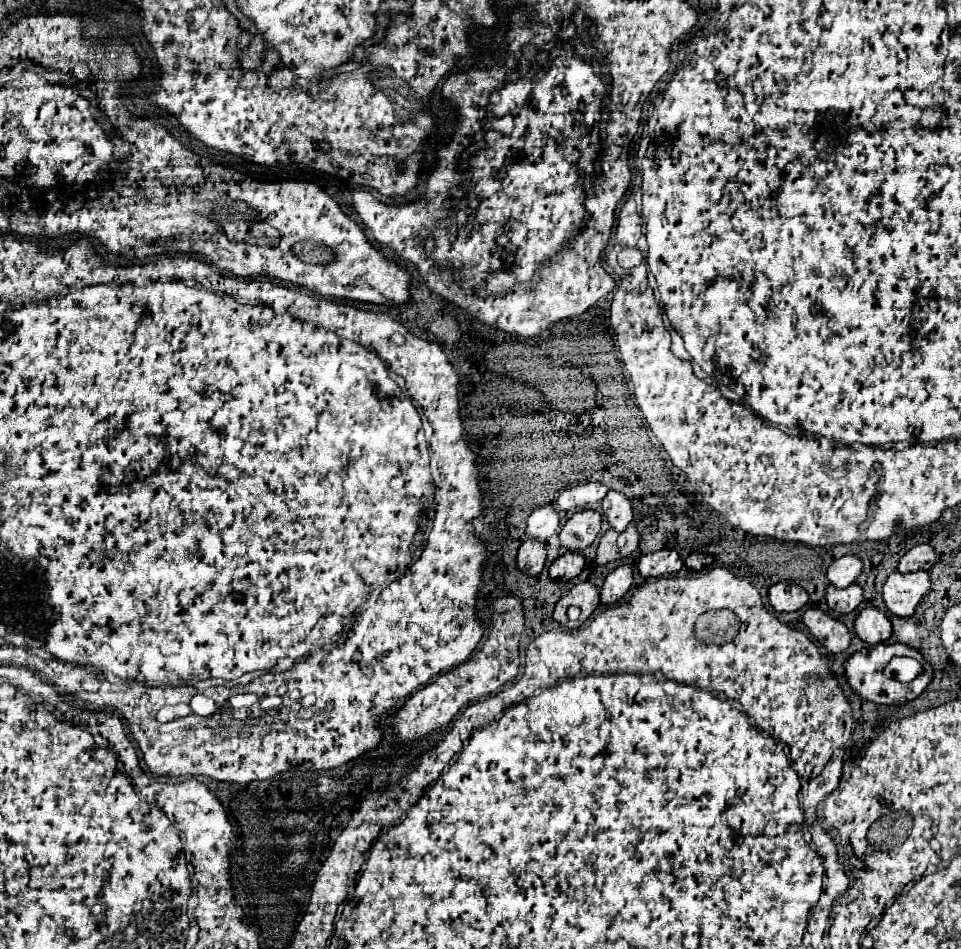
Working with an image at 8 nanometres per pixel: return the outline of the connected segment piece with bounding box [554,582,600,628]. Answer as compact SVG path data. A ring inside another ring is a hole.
M582 582L576 584L566 596L562 596L554 608L554 620L560 622L562 626L570 626L570 628L578 628L582 626L588 616L598 608L600 604L600 590L596 586L592 586L590 582ZM570 606L578 606L582 610L580 618L576 622L568 620L568 608Z

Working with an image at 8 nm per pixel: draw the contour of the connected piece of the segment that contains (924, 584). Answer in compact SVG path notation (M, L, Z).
M894 572L888 576L882 596L886 608L896 616L912 616L916 606L922 602L922 598L930 592L930 576L928 572L910 572L900 574Z

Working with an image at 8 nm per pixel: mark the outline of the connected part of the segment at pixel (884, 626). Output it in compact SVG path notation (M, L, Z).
M866 608L858 614L856 618L856 634L864 640L870 642L870 646L878 642L886 642L892 636L892 624L886 618L884 612L876 608Z

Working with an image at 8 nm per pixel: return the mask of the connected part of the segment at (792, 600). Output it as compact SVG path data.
M780 582L768 590L768 598L774 610L794 612L794 610L800 610L808 602L808 592L796 584Z

